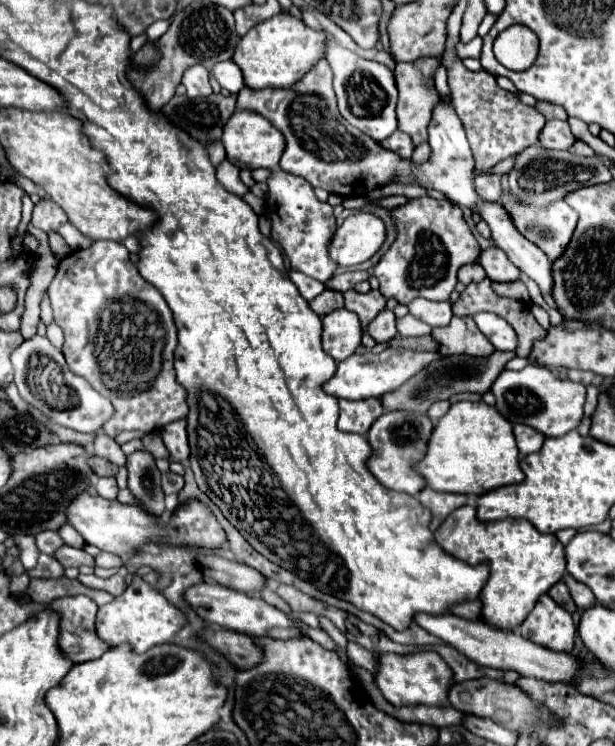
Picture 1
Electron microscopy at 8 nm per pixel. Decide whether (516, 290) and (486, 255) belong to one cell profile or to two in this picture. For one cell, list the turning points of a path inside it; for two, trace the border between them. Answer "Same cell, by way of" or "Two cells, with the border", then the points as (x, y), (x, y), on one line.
Two cells, with the border (492, 282), (509, 283), (516, 282), (518, 279), (520, 279)

